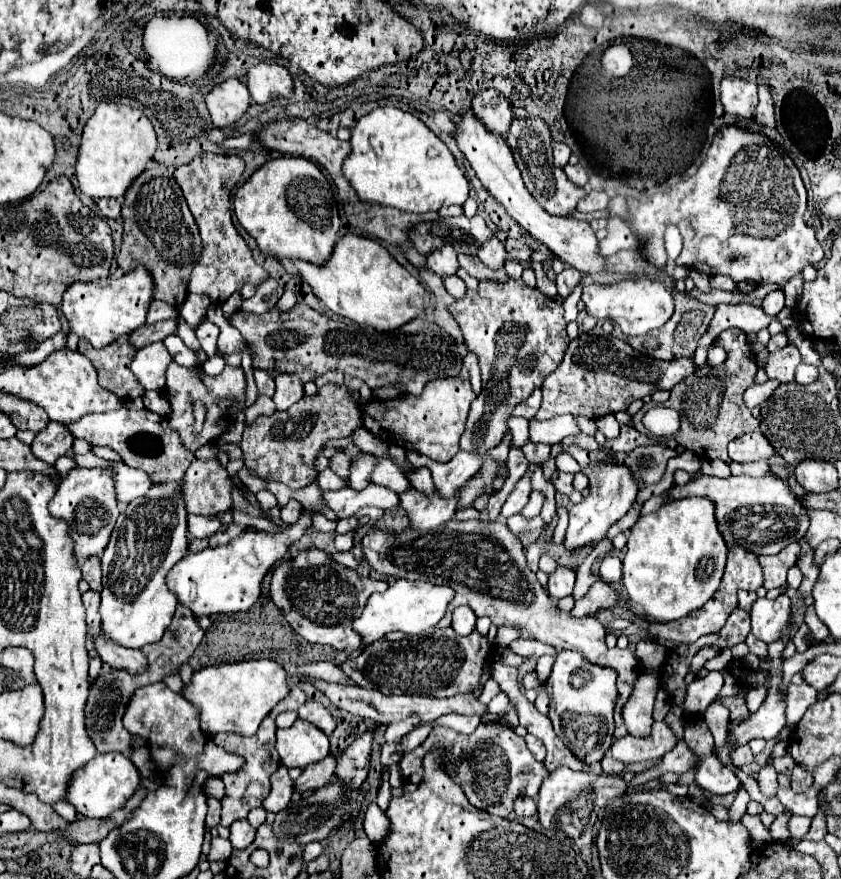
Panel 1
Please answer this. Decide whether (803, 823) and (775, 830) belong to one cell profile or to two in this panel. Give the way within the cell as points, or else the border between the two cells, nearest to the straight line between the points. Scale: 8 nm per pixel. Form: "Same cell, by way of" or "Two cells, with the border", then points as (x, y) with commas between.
Two cells, with the border (791, 842), (789, 831), (787, 828), (787, 822), (789, 821), (789, 818), (791, 818), (792, 815)

